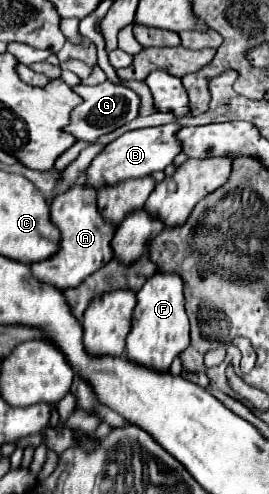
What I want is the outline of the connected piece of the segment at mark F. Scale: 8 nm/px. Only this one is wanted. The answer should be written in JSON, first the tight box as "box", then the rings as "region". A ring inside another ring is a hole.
{"box":[126,273,190,373],"region":[[[156,273],[144,283],[140,293],[136,293],[136,299],[138,303],[132,315],[132,329],[126,337],[126,359],[164,373],[170,369],[170,363],[190,345],[190,323],[184,311],[182,279],[176,273]]]}

